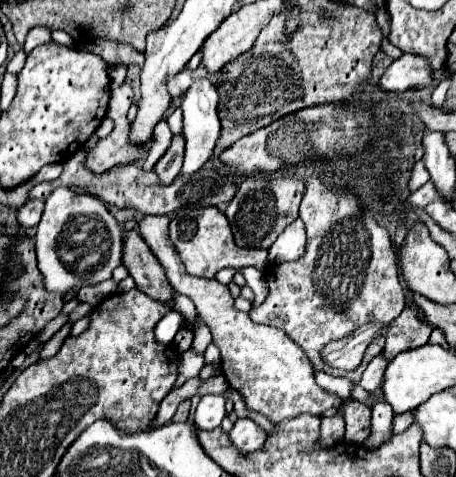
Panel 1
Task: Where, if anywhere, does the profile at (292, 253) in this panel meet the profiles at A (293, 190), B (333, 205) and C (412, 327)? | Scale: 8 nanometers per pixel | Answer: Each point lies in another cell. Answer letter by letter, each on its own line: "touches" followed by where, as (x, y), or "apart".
A: touches (282, 232)
B: touches (305, 246)
C: apart

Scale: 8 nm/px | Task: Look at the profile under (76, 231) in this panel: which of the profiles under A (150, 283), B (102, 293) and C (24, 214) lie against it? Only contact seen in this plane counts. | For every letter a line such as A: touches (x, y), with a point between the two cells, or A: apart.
A: touches (122, 246)
B: touches (94, 284)
C: touches (42, 213)

